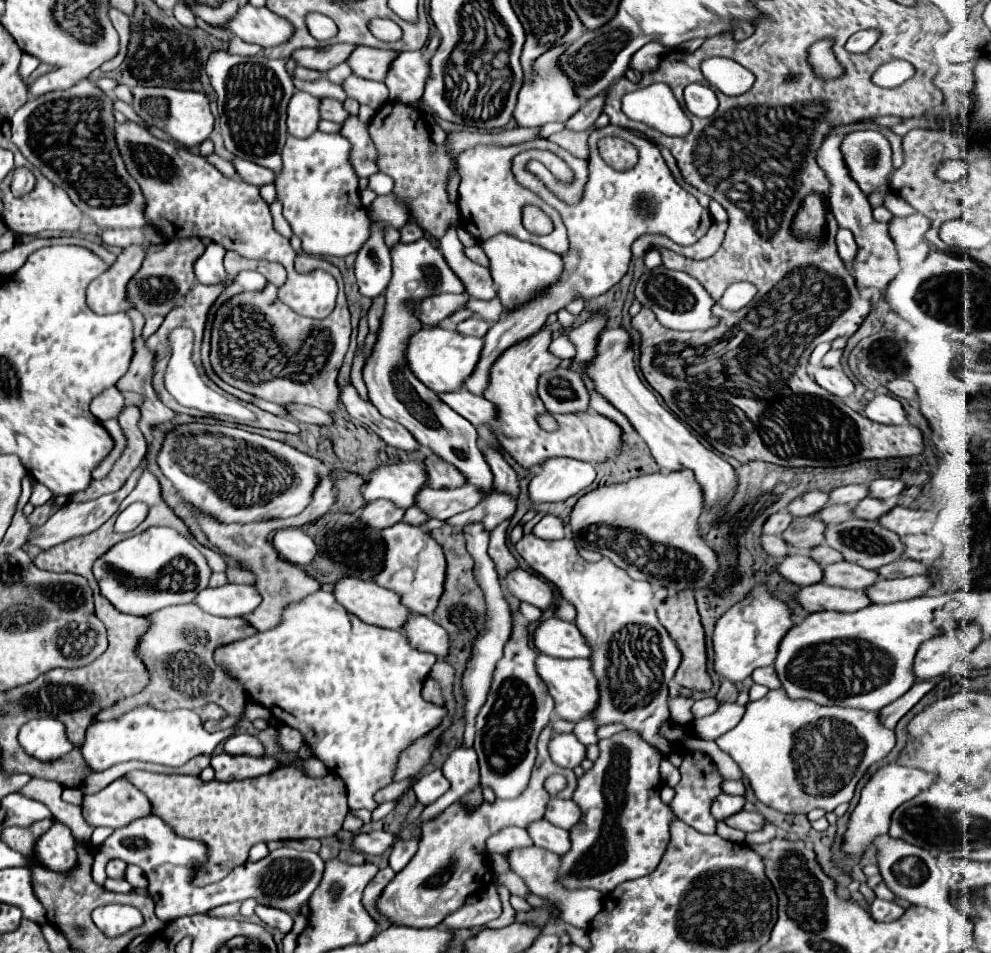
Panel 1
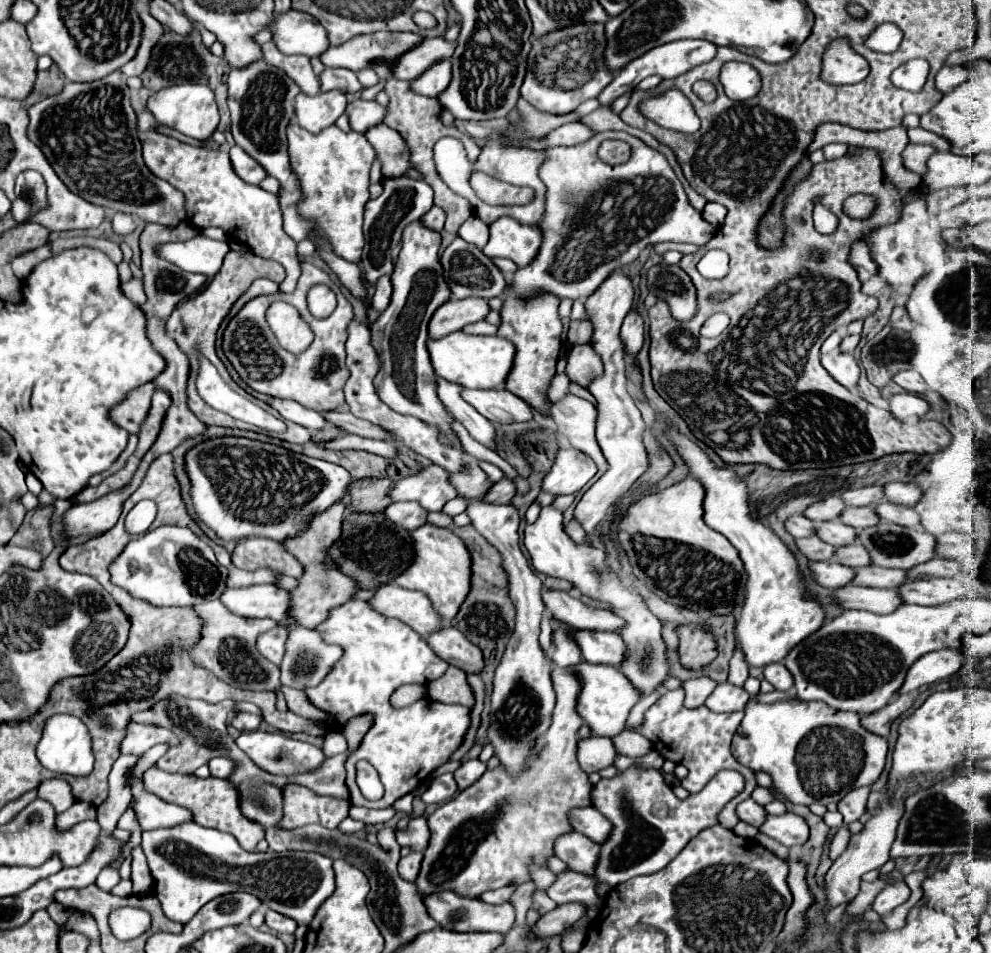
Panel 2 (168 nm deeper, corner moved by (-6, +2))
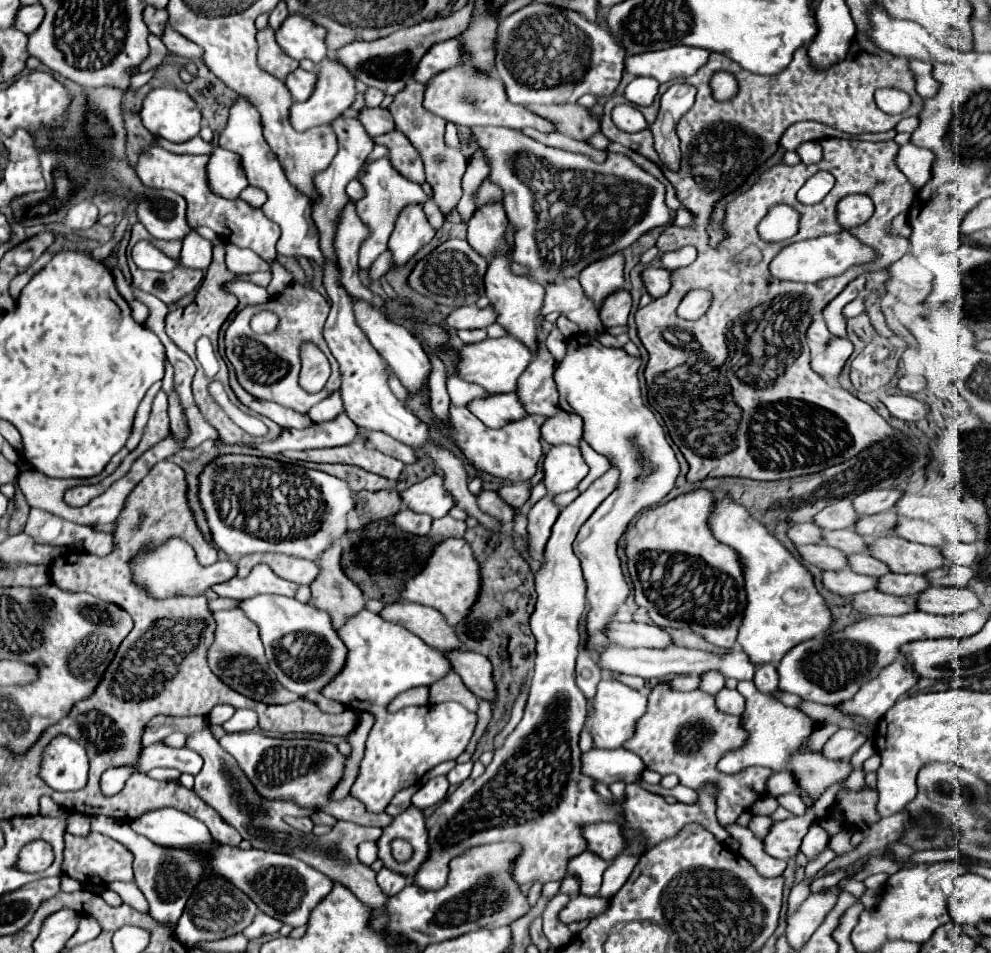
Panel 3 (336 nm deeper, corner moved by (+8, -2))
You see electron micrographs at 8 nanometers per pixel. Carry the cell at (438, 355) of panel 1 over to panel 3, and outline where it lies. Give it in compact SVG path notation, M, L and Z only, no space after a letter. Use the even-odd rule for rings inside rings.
M512 336L486 338L484 342L462 346L456 352L458 352L456 372L460 372L460 378L484 386L490 394L516 392L518 378L528 368L528 364L534 360L534 352L526 344L522 344L518 338L512 338Z

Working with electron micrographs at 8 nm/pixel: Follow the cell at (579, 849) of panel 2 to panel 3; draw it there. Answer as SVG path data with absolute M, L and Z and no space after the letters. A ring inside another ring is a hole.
M584 852L576 856L568 864L568 876L580 882L580 890L584 896L596 896L602 884L602 874L610 864L592 852Z

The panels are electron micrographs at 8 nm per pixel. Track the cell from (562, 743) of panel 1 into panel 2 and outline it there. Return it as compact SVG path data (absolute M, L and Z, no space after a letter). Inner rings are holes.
M590 736L578 740L578 764L584 772L598 772L600 768L606 768L614 762L616 750L610 742L610 738L602 736Z

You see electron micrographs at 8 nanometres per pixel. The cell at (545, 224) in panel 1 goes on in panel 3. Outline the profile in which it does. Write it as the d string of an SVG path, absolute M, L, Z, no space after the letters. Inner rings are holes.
M416 80L408 82L406 90L396 94L396 98L394 98L392 106L390 106L390 112L392 112L392 118L396 122L396 130L406 134L406 138L410 138L410 142L418 146L418 150L422 154L422 160L424 160L424 168L426 168L426 180L428 180L428 184L434 190L432 200L440 206L440 210L444 210L444 214L448 214L458 204L458 200L462 196L460 180L462 180L462 174L466 172L466 164L468 162L462 156L462 152L458 152L454 148L448 148L444 144L446 120L436 116L436 114L432 114L432 112L428 112L422 106L424 90L426 90L426 84L420 84Z

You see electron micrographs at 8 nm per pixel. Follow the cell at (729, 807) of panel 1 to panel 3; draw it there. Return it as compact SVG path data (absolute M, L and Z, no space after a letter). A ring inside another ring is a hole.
M754 816L748 828L750 828L750 830L752 830L760 840L764 840L766 834L770 832L772 824L774 824L774 822L772 822L772 818L768 818L768 816Z

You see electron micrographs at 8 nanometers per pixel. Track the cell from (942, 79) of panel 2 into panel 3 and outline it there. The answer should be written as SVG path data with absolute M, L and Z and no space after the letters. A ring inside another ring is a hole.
M920 76L920 78L916 78L916 92L922 98L930 98L932 94L936 94L936 90L938 90L938 82L932 76Z

